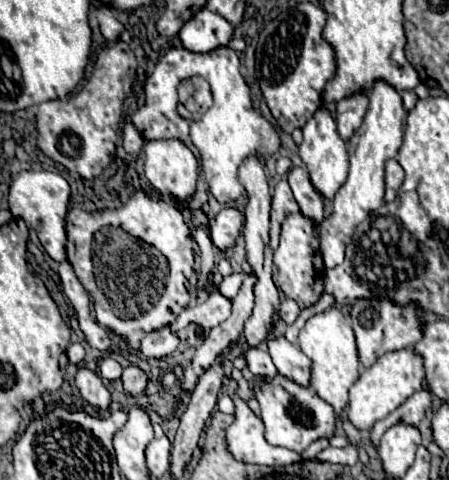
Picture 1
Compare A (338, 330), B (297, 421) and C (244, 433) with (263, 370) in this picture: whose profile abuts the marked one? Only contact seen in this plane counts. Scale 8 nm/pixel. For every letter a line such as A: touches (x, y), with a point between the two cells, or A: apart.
A: apart
B: touches (266, 377)
C: apart

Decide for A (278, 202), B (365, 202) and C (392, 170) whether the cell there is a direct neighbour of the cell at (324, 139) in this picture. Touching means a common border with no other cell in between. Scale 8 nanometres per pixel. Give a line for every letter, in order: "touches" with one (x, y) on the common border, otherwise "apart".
A: apart
B: touches (347, 171)
C: apart

